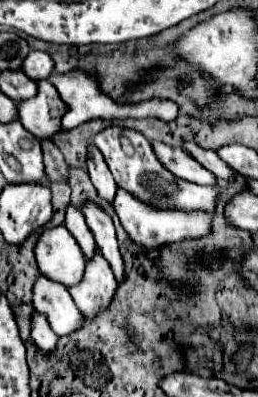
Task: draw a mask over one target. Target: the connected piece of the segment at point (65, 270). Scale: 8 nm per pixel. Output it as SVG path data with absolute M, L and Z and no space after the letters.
M61 227L45 229L37 241L35 257L39 263L39 271L67 289L81 283L85 271L85 257L77 247L77 241L69 231Z

